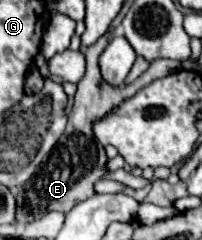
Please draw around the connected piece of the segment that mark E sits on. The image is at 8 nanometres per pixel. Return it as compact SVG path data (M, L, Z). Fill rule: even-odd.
M106 31L92 47L86 49L86 75L80 79L78 83L78 91L74 95L74 107L68 115L68 125L64 135L60 137L60 141L56 143L56 147L50 153L50 159L40 165L40 169L32 175L32 179L28 179L26 185L20 187L16 201L20 211L16 211L16 219L18 223L26 223L36 219L38 213L46 213L46 211L60 211L60 213L68 213L74 205L78 205L80 201L92 197L94 191L94 183L104 177L106 173L106 151L100 143L96 143L96 137L92 135L92 123L100 117L104 117L112 107L116 107L116 103L122 103L124 99L132 97L136 91L140 91L140 87L146 87L148 83L162 79L164 75L170 75L172 71L180 71L182 65L180 61L172 61L172 59L156 59L148 71L144 71L136 81L128 83L128 85L118 85L112 87L108 85L102 75L100 75L100 67L98 67L98 57L102 55L102 51L106 49L106 45L110 43L112 33Z

